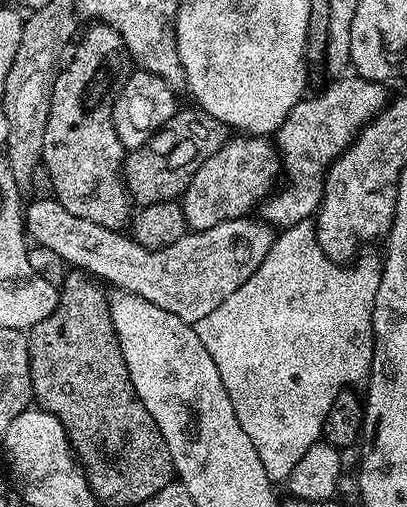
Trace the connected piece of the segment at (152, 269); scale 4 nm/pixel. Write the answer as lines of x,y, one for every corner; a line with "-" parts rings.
34,198
31,203
30,207
28,204
24,208
23,214
28,238
36,246
59,253
59,257
63,257
63,261
68,263
70,268
80,269
106,284
111,283
109,285
118,291
135,293
143,297
143,301
151,301
151,305
159,305
159,309
167,309
167,313
175,313
175,317
194,325
203,321
207,313
219,309
219,305
223,305
223,301
227,301
227,297
231,297
231,293
235,293
235,289
239,289
239,285
243,285
243,281
247,281
247,277
251,277
251,273
255,273
255,269
263,265
263,257
267,257
275,238
274,228
268,223
255,223
251,217
242,217
223,221
211,229
189,231
179,241
175,241
175,245
167,245
163,249
153,251
149,247
139,245
120,230
95,225
95,221
83,221
83,217
67,213
67,209
63,209
63,205
56,199

